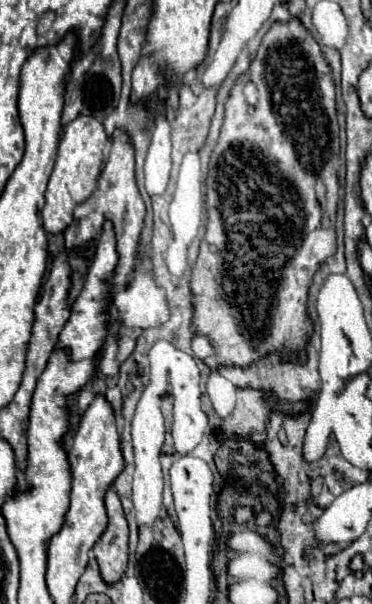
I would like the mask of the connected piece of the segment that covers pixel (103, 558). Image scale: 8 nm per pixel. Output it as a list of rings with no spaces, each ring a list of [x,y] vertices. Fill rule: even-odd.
[[[113,487],[107,489],[105,493],[105,507],[109,515],[109,525],[107,531],[101,535],[101,539],[95,543],[93,551],[101,567],[101,575],[105,581],[117,581],[125,575],[125,565],[127,565],[127,537],[129,537],[129,527],[127,519],[119,501],[119,495],[115,493]]]

